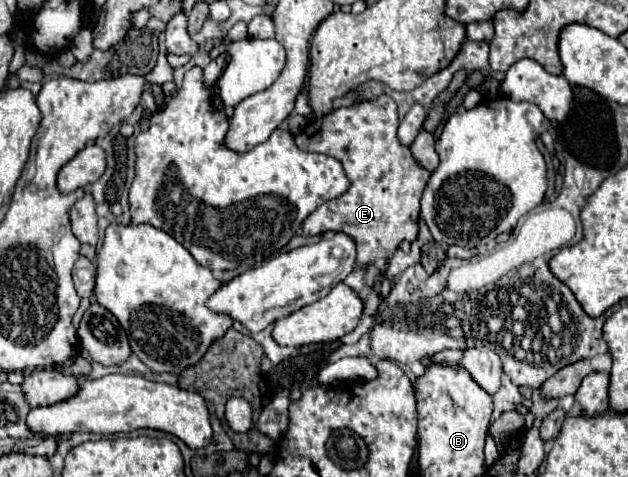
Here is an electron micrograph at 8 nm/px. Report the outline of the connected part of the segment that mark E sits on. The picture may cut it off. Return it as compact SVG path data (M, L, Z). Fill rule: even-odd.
M381 95L375 101L365 101L359 103L357 107L341 107L331 111L321 119L319 129L315 135L305 137L305 133L295 135L295 143L299 149L309 151L309 153L323 153L329 157L335 157L341 161L351 187L345 195L337 199L337 203L323 203L317 207L305 221L303 221L303 235L313 237L313 235L323 235L325 231L341 231L357 243L357 265L373 263L375 259L389 259L397 245L401 241L413 241L417 237L417 217L419 217L419 199L423 195L423 189L429 179L429 171L421 169L413 157L411 151L401 145L397 139L397 107L389 95ZM365 147L375 147L375 151L381 153L369 153Z

